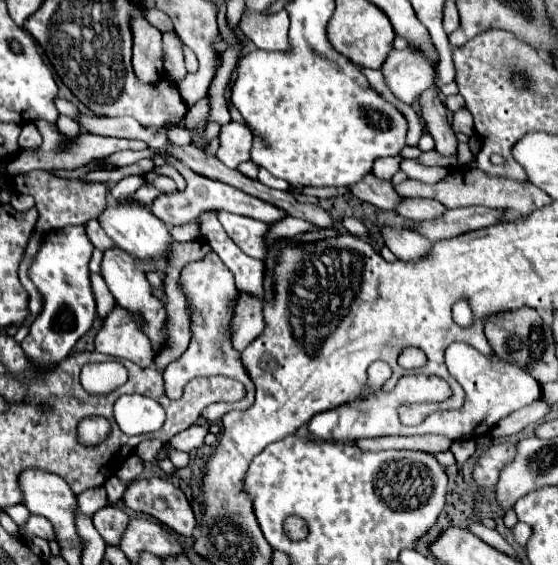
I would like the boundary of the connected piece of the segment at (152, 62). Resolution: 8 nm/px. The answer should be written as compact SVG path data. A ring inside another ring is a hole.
M143 17L131 21L133 29L133 69L141 83L157 85L164 75L161 33Z

